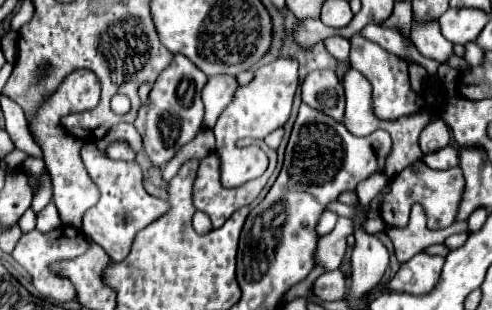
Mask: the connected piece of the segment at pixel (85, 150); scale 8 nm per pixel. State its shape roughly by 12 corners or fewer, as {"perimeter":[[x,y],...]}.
{"perimeter":[[81,147],[101,191],[81,229],[113,261],[169,211],[151,197],[135,161]]}

